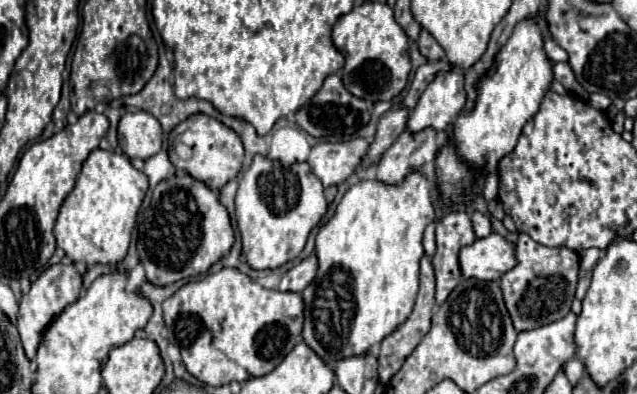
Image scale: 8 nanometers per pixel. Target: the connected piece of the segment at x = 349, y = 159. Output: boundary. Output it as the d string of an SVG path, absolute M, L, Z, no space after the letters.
M353 139L347 143L319 143L311 149L307 163L327 189L331 185L341 185L349 175L353 175L365 153L365 139Z

